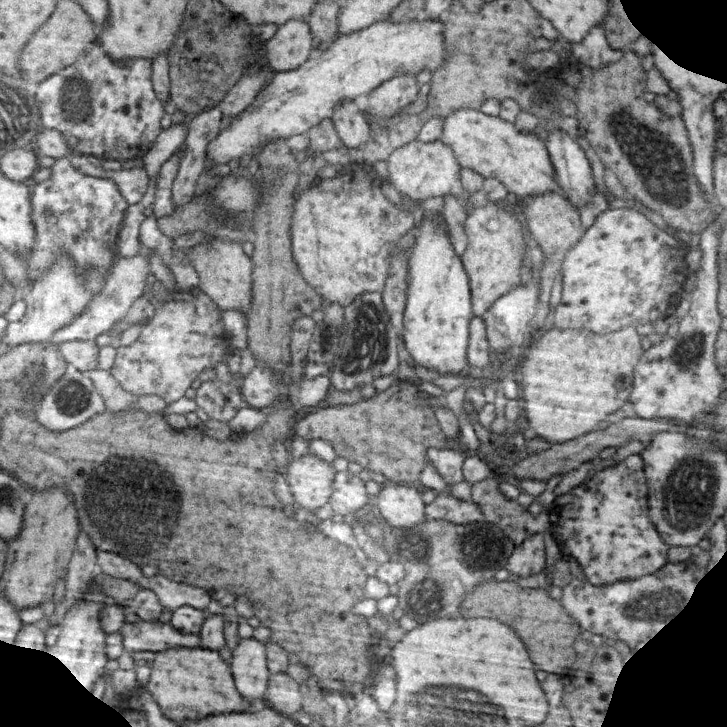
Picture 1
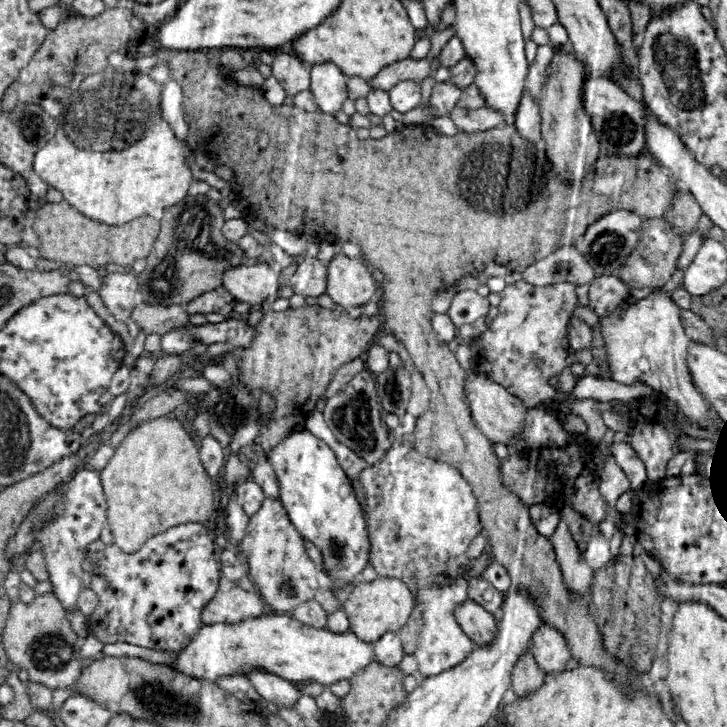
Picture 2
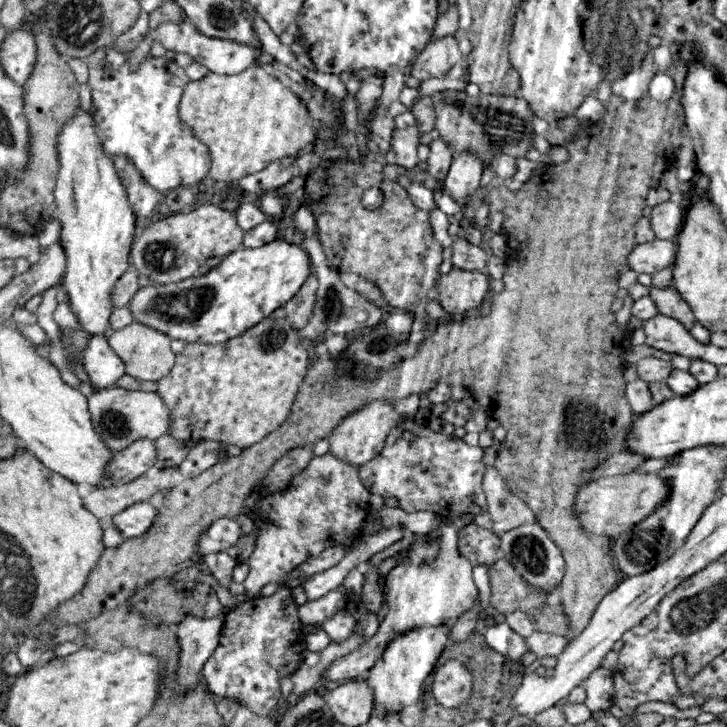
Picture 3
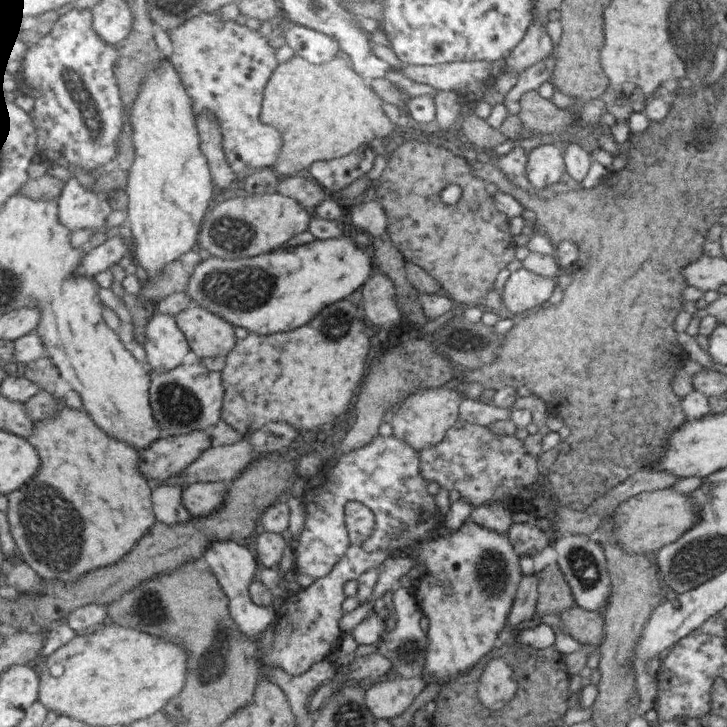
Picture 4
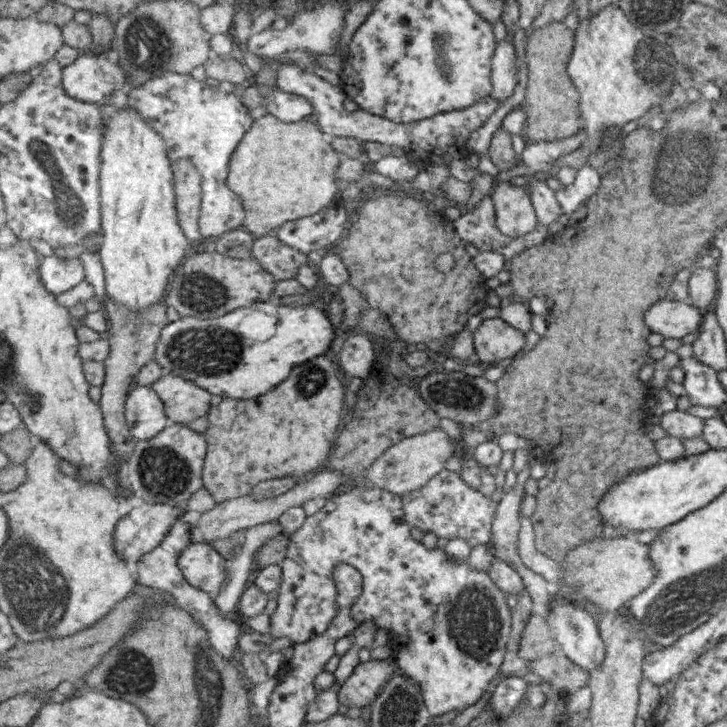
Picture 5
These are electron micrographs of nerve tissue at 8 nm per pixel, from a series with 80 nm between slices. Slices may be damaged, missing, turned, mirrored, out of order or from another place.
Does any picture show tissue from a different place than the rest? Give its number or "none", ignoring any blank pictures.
none

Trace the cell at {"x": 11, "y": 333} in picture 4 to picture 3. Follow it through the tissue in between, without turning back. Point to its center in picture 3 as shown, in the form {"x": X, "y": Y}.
{"x": 50, "y": 272}

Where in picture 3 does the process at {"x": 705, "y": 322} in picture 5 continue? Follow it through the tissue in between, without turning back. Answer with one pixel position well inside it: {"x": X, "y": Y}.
{"x": 667, "y": 302}

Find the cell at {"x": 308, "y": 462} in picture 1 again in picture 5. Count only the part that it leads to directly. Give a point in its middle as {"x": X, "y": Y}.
{"x": 493, "y": 340}

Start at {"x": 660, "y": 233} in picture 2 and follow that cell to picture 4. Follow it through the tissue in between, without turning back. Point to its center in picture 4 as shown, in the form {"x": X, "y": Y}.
{"x": 554, "y": 596}

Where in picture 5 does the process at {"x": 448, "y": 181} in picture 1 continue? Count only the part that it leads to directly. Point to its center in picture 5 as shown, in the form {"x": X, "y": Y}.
{"x": 186, "y": 402}

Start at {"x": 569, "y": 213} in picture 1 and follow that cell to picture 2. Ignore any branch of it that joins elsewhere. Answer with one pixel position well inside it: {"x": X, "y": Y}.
{"x": 231, "y": 604}

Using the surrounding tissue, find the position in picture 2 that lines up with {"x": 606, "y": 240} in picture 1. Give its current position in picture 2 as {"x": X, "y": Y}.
{"x": 183, "y": 616}

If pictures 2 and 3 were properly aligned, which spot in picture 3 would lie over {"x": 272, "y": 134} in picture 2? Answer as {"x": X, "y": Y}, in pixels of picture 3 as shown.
{"x": 610, "y": 203}

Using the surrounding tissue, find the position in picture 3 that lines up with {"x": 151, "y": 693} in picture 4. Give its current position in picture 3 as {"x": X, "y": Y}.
{"x": 112, "y": 717}

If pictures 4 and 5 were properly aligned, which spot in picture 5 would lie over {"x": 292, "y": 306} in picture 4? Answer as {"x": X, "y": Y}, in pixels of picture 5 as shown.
{"x": 268, "y": 366}

